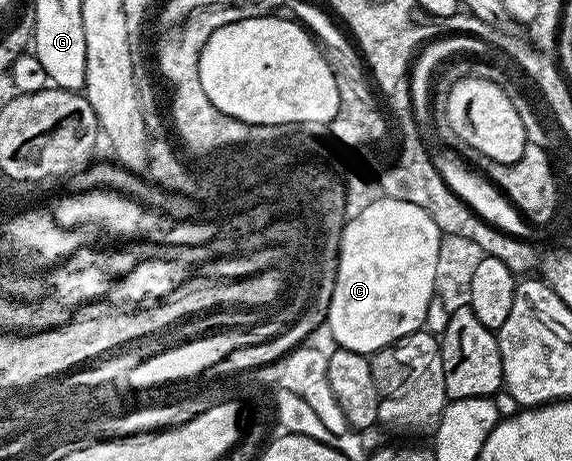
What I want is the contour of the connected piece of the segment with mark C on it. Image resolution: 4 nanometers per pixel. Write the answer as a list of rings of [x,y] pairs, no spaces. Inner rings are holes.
[[[386,195],[383,200],[366,207],[361,214],[348,219],[340,238],[336,284],[325,323],[338,347],[370,354],[399,344],[424,327],[423,319],[431,308],[431,299],[435,300],[437,296],[434,279],[440,239],[437,222],[433,222],[427,208],[416,201],[403,201]]]

